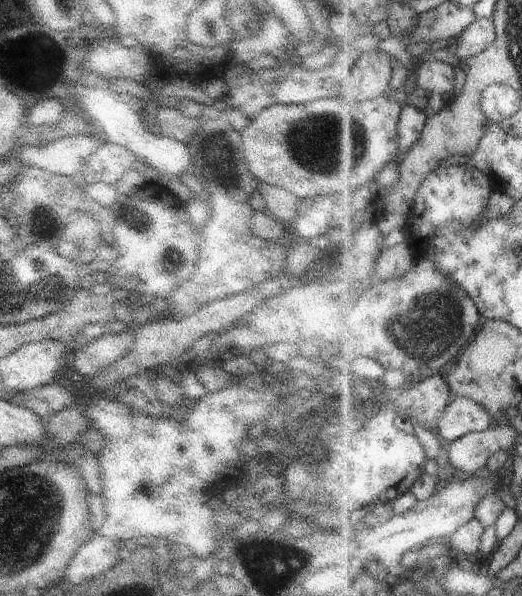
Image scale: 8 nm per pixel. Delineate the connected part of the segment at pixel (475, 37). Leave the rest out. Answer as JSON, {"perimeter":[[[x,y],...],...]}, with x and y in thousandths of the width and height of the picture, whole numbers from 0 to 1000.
{"perimeter":[[[916,30],[875,65],[875,89],[881,99],[908,96],[950,69],[952,45],[944,30]]]}

